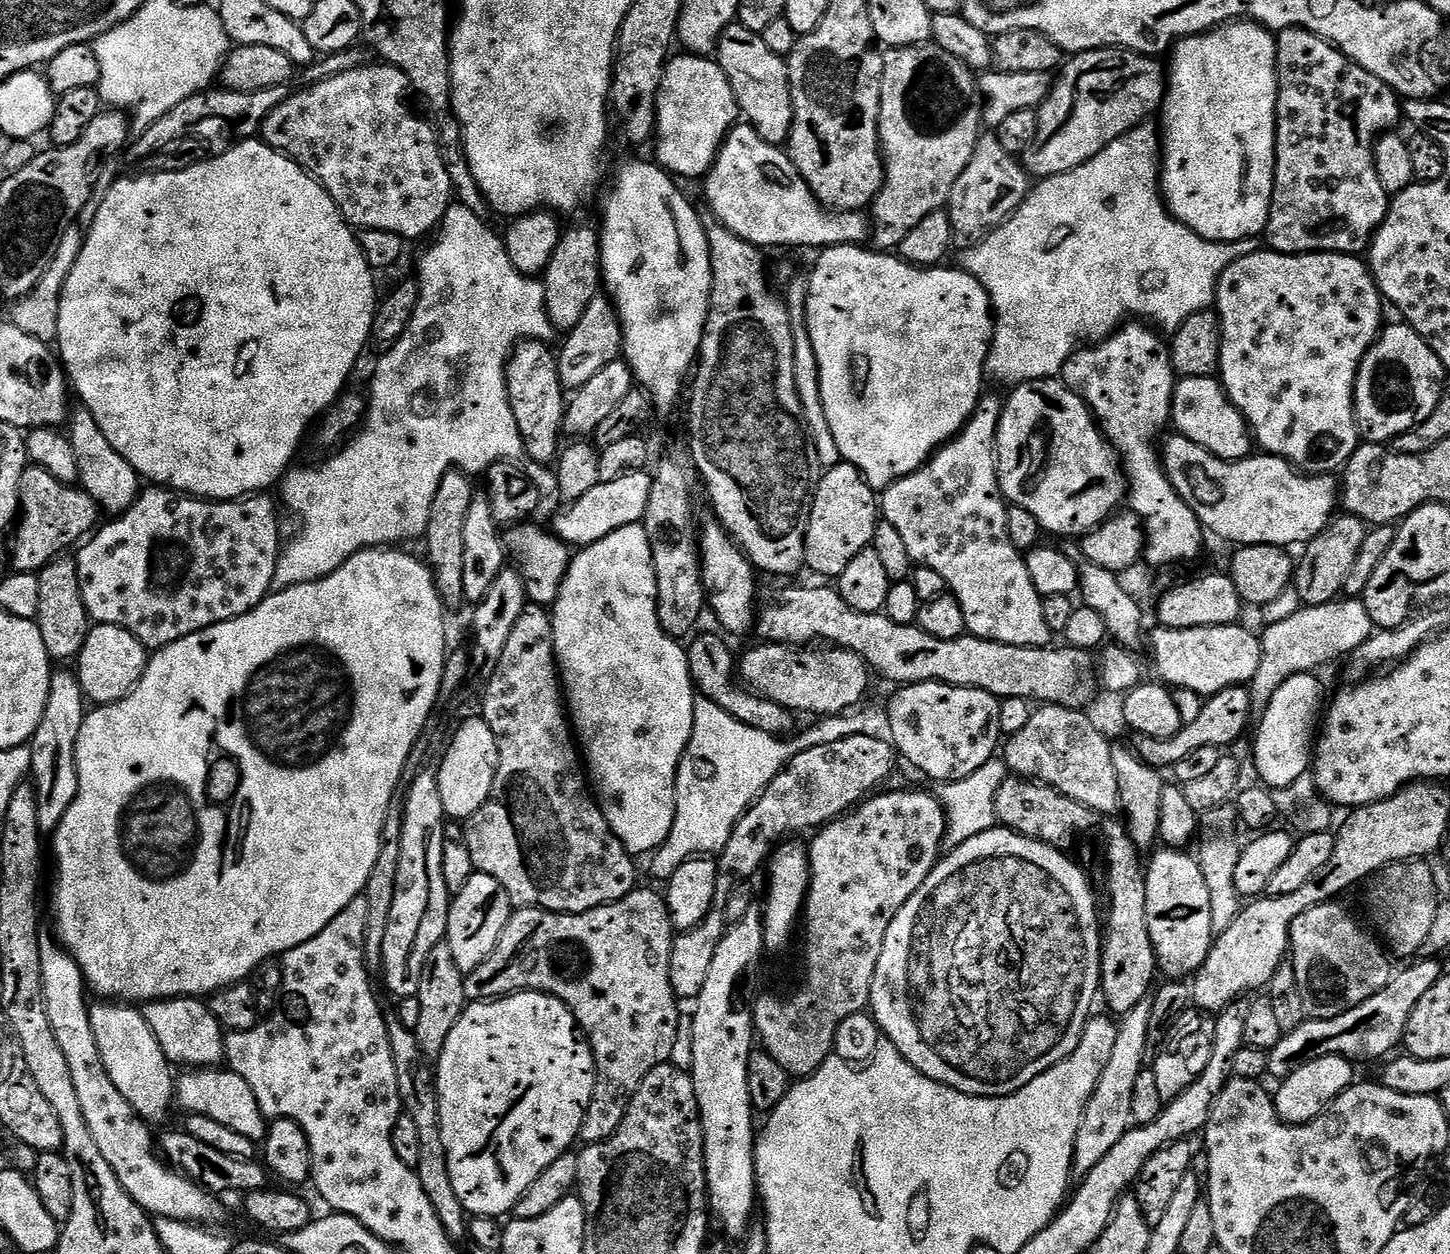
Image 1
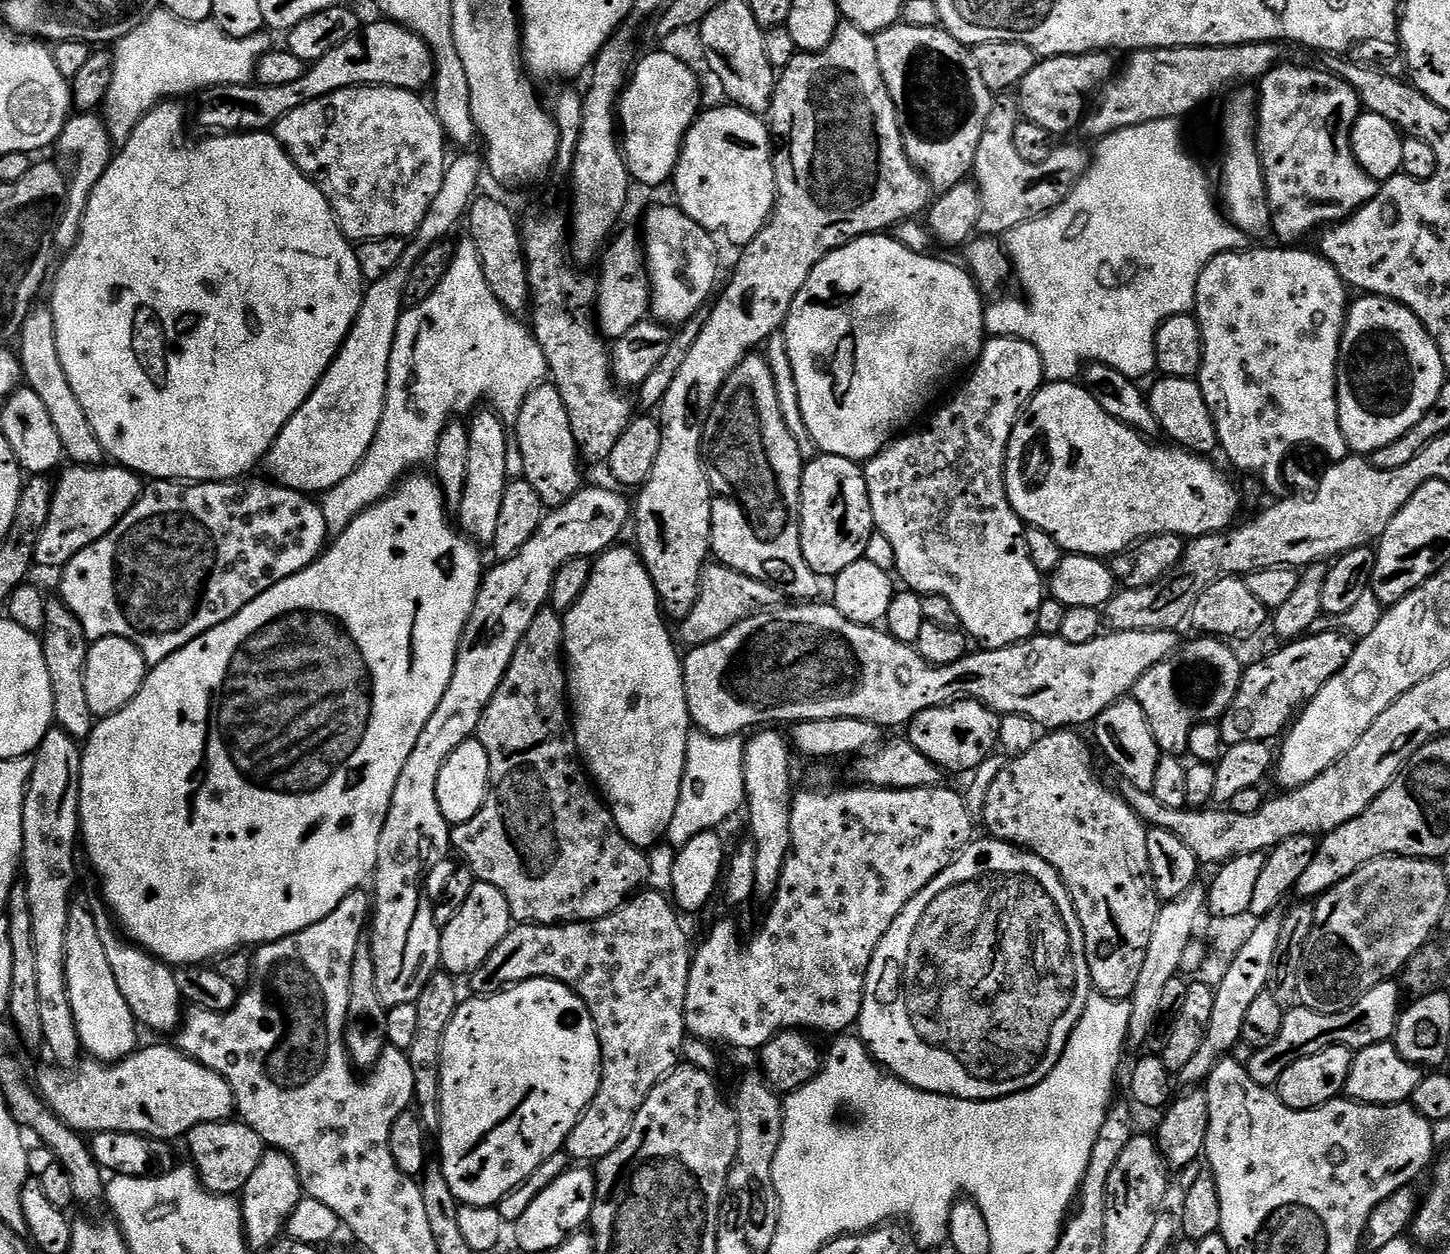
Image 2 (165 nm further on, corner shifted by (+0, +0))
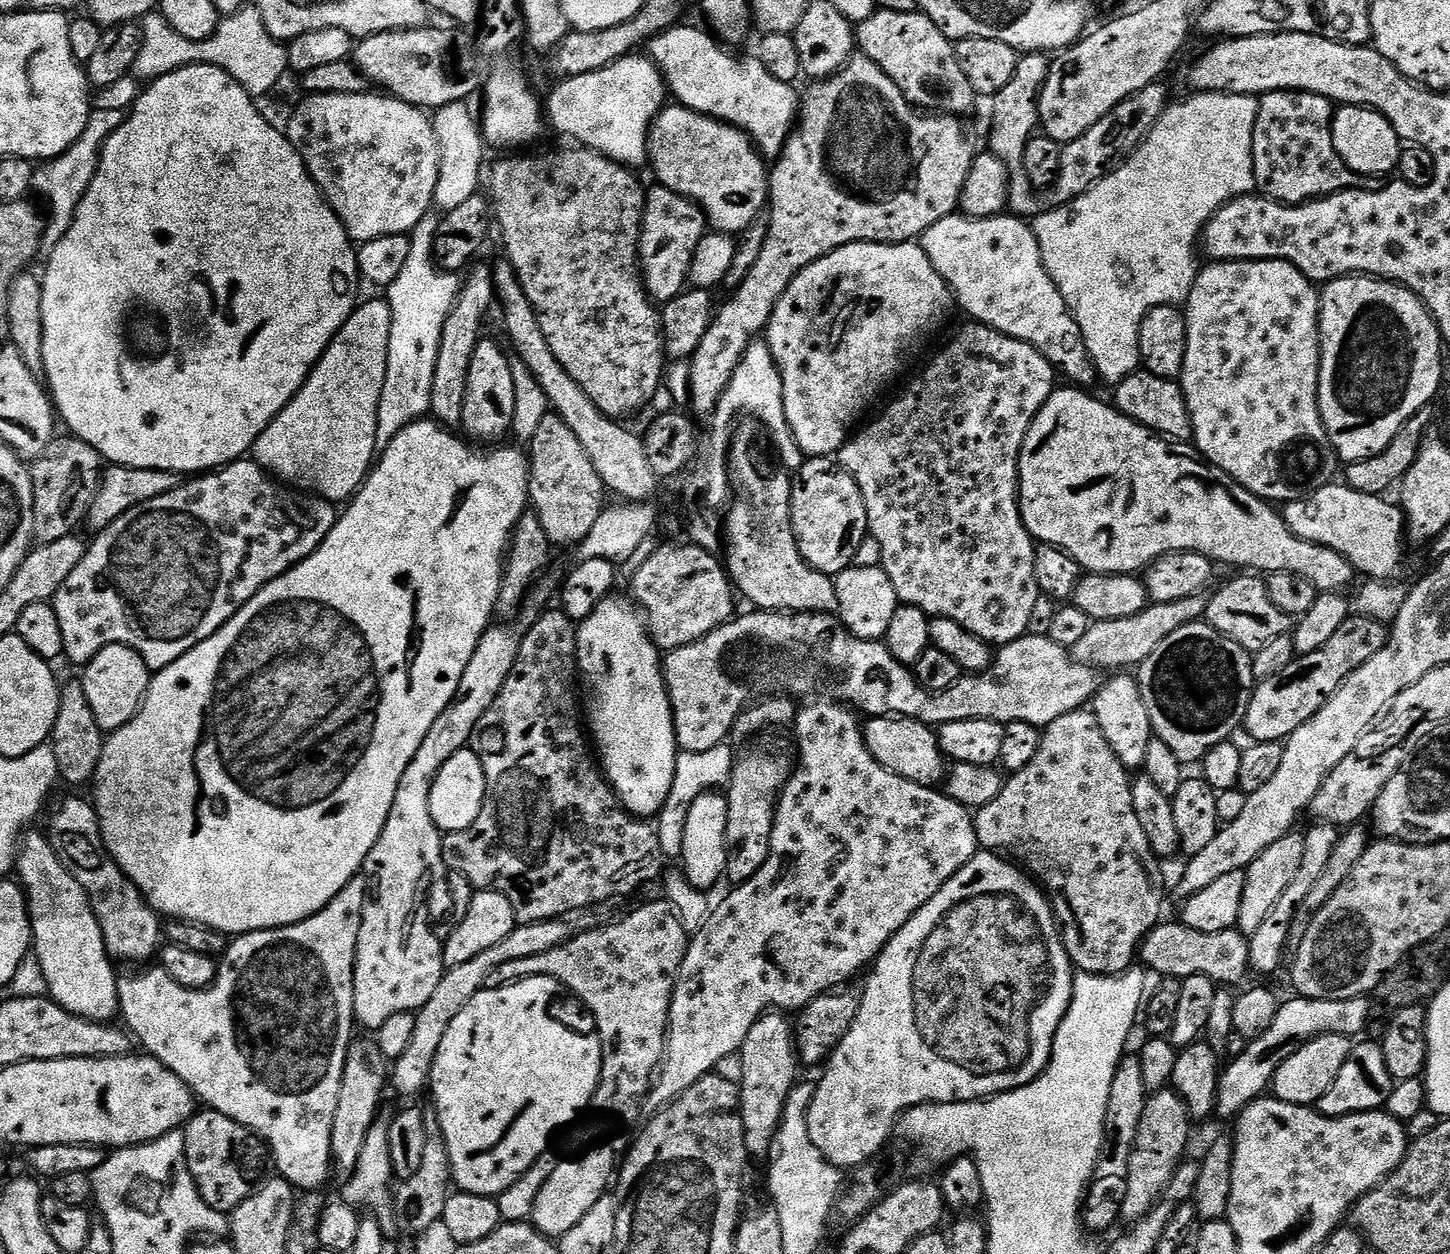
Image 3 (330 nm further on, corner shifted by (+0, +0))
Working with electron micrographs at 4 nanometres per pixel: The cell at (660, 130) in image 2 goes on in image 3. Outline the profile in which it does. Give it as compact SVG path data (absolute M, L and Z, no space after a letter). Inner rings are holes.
M644 54L624 56L602 70L594 70L594 74L569 76L559 82L561 84L549 94L548 100L546 96L546 120L551 127L553 124L562 135L572 139L569 141L594 152L601 152L616 164L636 170L639 169L639 164L649 163L652 126L666 107L664 99L669 99L670 96L668 85L664 83L664 75L651 58Z

